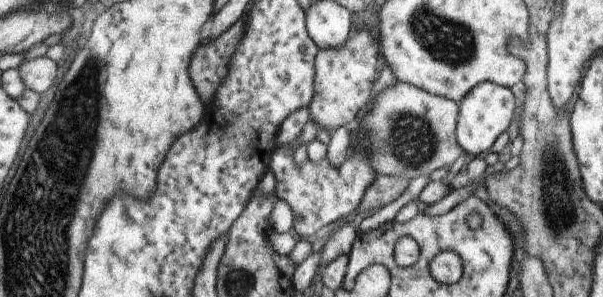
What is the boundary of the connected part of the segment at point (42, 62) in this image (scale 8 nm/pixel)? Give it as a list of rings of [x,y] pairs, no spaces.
[[[41,56],[21,62],[17,67],[17,73],[24,88],[40,94],[52,86],[57,69],[58,63]]]

